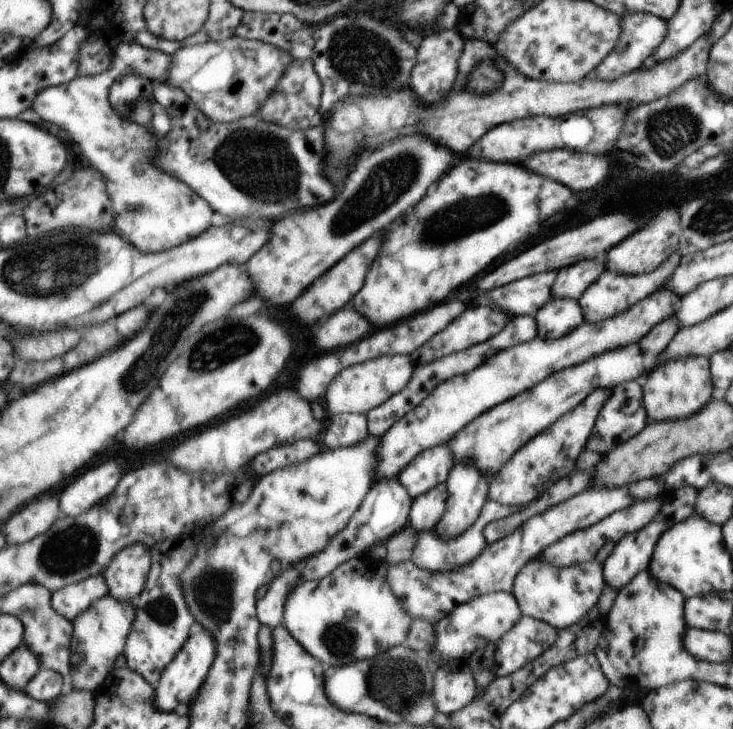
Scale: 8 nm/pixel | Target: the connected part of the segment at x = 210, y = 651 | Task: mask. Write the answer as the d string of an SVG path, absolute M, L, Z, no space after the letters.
M196 623L191 631L190 640L162 674L162 680L156 688L156 706L162 711L171 713L180 710L182 705L191 703L202 689L217 658L217 653L218 646L214 635L201 624Z

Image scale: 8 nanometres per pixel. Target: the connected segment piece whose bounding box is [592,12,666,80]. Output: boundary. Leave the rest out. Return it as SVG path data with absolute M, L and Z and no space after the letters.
M632 12L620 16L621 36L611 52L594 70L593 76L601 80L613 80L621 77L628 72L641 69L643 65L649 62L649 58L658 48L666 33L666 22L658 16L644 13Z

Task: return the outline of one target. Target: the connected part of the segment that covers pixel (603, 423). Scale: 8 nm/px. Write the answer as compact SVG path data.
M639 380L615 385L609 392L610 396L594 422L593 432L591 432L586 444L587 450L591 450L591 452L595 452L600 456L609 453L617 445L621 445L625 441L629 441L630 438L637 436L647 425L645 423L647 414L642 402L643 390Z

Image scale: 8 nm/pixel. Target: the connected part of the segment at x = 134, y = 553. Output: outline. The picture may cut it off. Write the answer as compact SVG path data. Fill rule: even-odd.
M135 543L119 553L104 573L110 594L127 603L133 602L145 588L152 567L152 550Z

